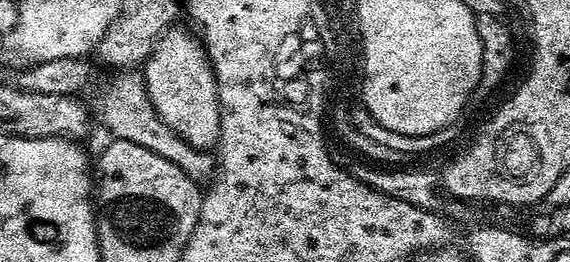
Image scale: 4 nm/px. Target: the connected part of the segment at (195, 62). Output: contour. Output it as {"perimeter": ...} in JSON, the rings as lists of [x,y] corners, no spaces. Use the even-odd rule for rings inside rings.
{"perimeter":[[[170,27],[158,38],[153,53],[145,61],[143,88],[147,93],[148,103],[155,106],[159,118],[169,129],[182,136],[192,148],[209,150],[218,143],[221,133],[217,79],[200,39],[195,38],[192,31],[184,32],[177,27]]]}

